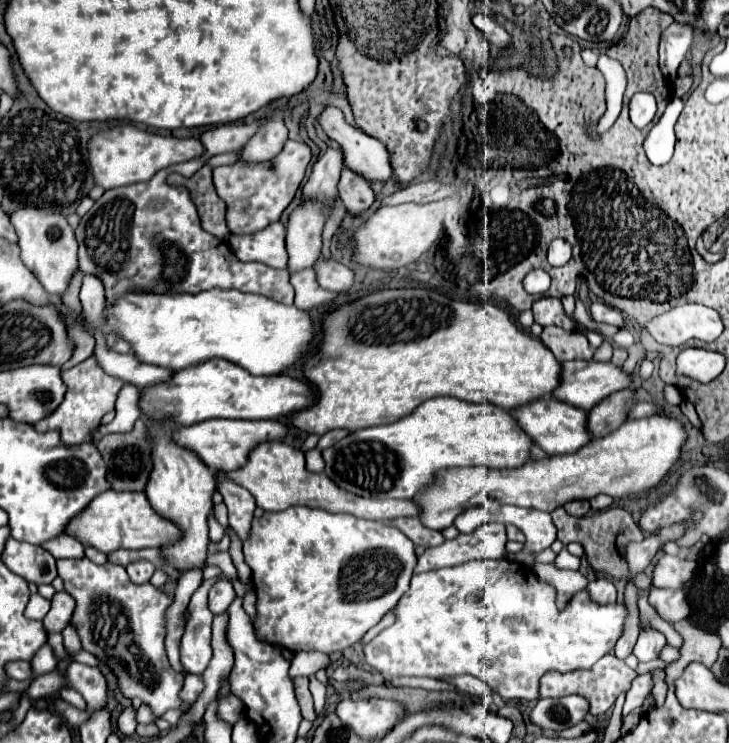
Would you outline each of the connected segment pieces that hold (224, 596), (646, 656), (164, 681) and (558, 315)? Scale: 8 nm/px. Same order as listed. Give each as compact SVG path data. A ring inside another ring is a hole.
M227 579L217 581L209 591L209 609L213 611L213 615L221 615L227 611L233 599L235 599L233 585Z
M643 629L643 633L639 635L639 639L635 643L633 655L643 663L655 661L655 659L659 659L659 653L663 651L663 647L665 647L663 633L659 633L655 629Z
M87 557L57 559L57 571L65 583L65 591L79 601L71 625L77 629L83 649L95 653L113 669L119 691L129 699L139 697L157 717L169 709L179 709L185 715L191 709L179 697L185 677L173 671L165 651L165 613L175 599L151 583L131 583L125 567L115 563L97 565ZM135 649L139 653L133 653Z
M542 297L533 303L533 315L535 321L543 327L547 325L557 325L563 327L567 331L577 331L579 325L575 319L571 319L569 315L565 315L563 305L560 299L553 297Z

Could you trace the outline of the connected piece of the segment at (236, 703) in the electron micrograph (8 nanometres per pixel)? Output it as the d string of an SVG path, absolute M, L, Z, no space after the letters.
M229 695L227 699L221 699L221 701L219 701L219 717L221 717L223 721L231 723L231 725L233 725L235 721L243 719L243 717L245 717L245 711L243 711L241 699L235 697L235 695Z

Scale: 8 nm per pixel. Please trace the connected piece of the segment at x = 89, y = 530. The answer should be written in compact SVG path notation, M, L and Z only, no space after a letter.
M105 491L101 493L89 509L69 523L69 535L79 539L83 545L91 545L103 553L115 549L145 549L145 547L165 547L181 539L181 529L173 521L161 517L151 509L145 493L133 491Z

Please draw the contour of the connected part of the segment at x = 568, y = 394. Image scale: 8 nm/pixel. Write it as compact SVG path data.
M589 359L589 361L565 361L561 365L563 365L563 377L561 377L561 385L555 389L553 397L563 403L585 409L585 411L593 409L593 405L601 403L611 393L633 387L633 375L625 373L619 365L613 365L611 361L601 363L601 361Z

